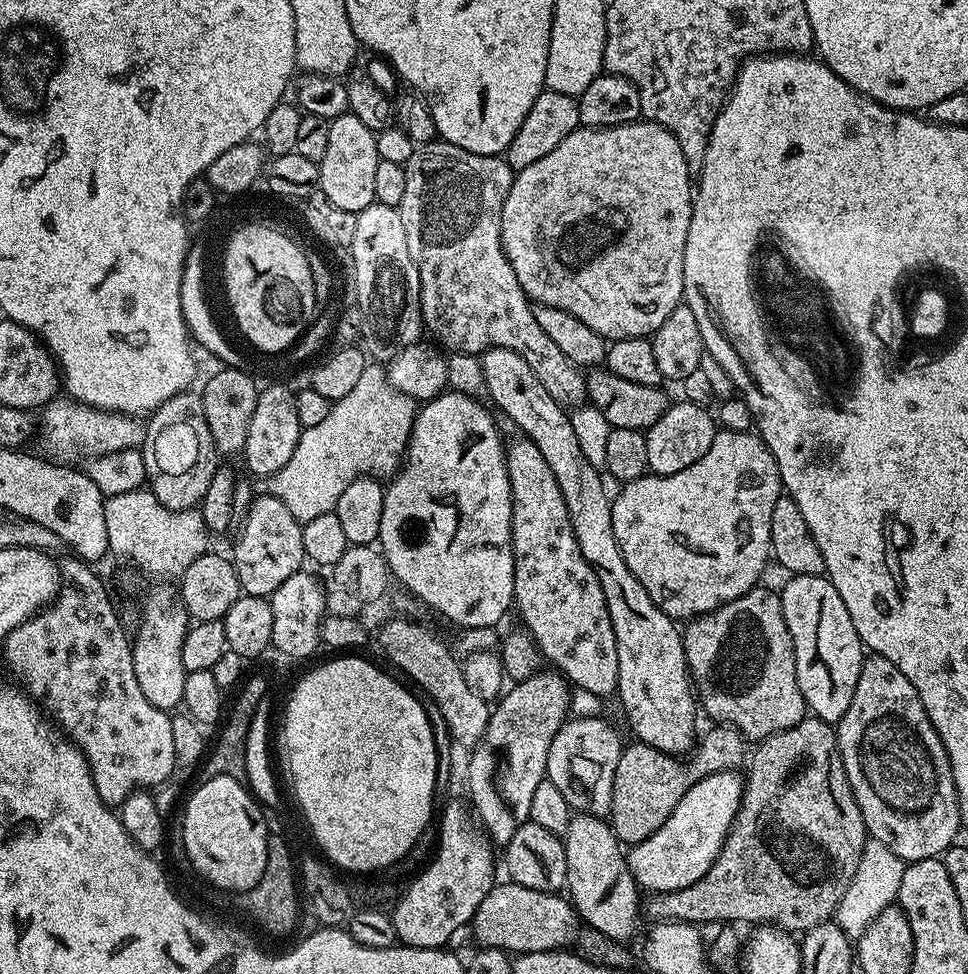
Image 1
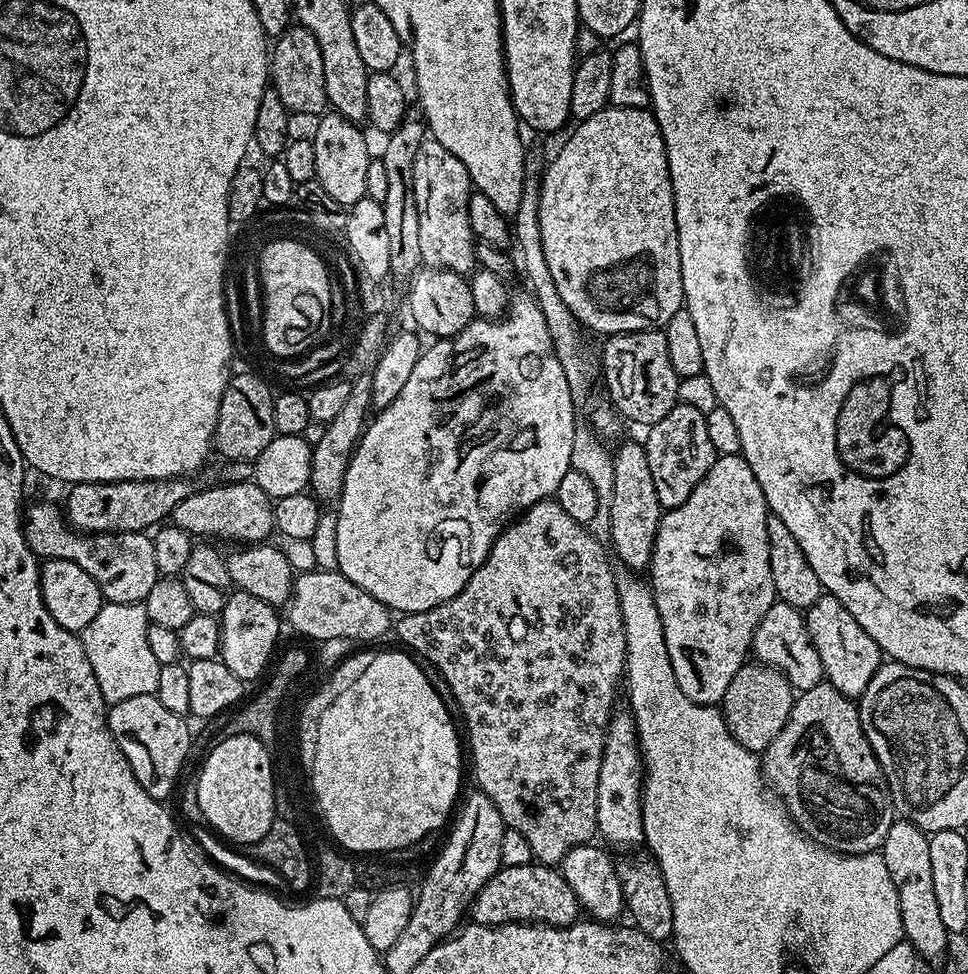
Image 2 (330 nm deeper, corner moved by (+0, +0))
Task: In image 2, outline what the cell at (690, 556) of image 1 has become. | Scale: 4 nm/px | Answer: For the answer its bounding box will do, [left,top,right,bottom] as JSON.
[650,455,777,706]

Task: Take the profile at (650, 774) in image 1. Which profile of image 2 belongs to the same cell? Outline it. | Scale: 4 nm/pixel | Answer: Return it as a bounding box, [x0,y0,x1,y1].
[722,662,797,754]

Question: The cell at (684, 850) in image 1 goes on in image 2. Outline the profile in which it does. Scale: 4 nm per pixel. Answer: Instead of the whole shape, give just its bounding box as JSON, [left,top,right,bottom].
[470,862,582,928]

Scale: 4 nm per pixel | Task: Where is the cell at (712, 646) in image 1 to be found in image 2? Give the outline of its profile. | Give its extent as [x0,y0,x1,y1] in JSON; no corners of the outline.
[750,602,824,693]

